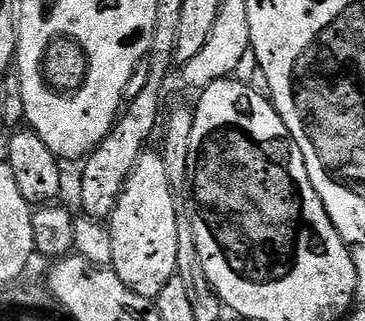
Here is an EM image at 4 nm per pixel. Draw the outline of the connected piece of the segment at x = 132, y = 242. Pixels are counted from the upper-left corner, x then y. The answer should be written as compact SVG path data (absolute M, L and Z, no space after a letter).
M146 150L140 154L128 176L119 201L107 225L111 235L112 271L123 278L126 285L136 287L137 293L156 298L157 277L176 274L178 255L178 216L174 188L166 175L162 154Z

